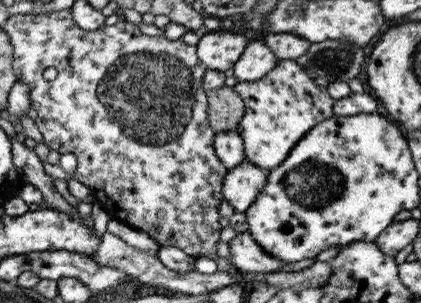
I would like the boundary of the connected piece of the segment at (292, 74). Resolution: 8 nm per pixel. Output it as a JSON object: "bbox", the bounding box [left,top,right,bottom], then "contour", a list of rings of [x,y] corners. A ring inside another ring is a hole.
{"bbox":[234,59,336,169],"contour":[[[295,59],[279,61],[265,78],[257,82],[240,82],[234,86],[234,90],[246,106],[245,115],[236,127],[236,131],[242,136],[247,160],[262,169],[277,168],[309,130],[334,116],[333,106],[336,100],[325,94],[324,88],[317,86],[305,66],[297,65]]]}

